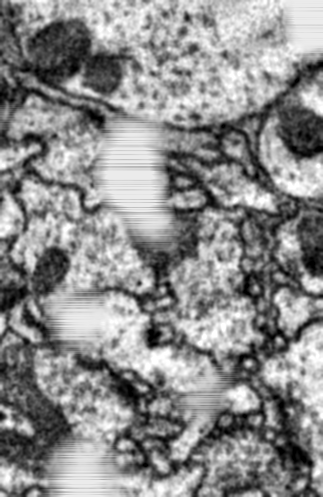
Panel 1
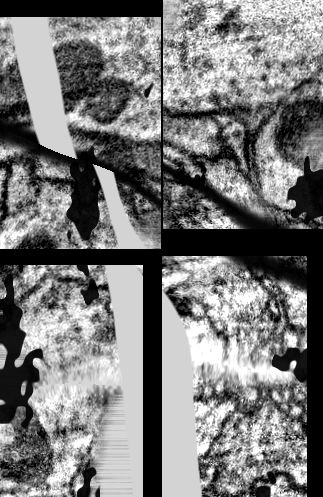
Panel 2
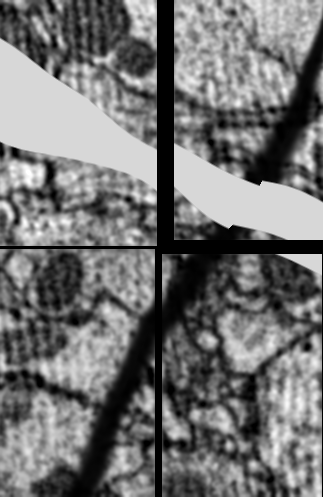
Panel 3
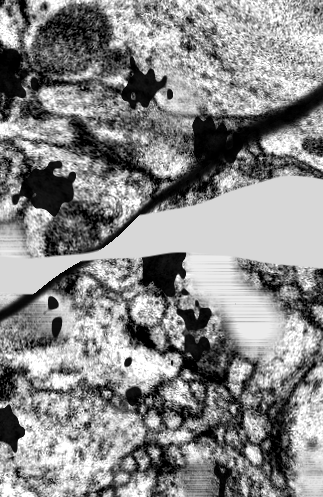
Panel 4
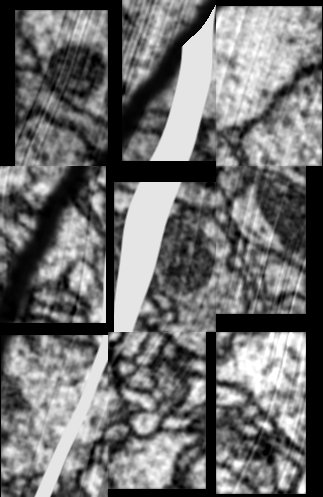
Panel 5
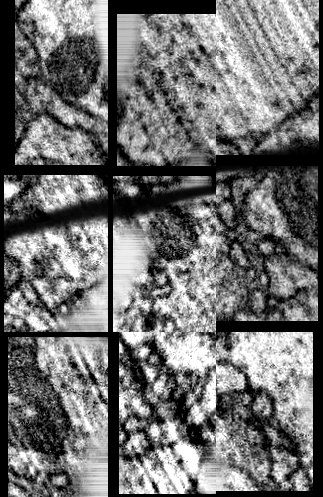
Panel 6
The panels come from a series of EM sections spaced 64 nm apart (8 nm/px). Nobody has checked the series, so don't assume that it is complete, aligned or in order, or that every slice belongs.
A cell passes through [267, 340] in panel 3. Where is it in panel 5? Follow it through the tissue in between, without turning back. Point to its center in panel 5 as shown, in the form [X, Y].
[280, 278]

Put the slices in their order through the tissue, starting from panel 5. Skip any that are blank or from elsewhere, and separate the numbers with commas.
5, 6, 1, 2, 3, 4

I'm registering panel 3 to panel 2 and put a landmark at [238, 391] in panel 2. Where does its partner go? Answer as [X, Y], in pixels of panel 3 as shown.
[168, 432]

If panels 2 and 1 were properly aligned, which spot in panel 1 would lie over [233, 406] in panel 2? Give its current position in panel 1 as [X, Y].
[205, 426]

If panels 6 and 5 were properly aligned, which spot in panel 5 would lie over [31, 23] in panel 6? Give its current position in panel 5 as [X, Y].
[31, 20]

